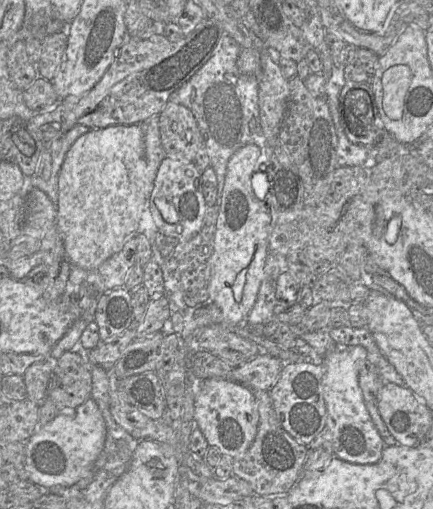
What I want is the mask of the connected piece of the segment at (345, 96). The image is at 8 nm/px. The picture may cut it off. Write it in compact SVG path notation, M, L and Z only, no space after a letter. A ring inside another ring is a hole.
M345 81L339 95L341 123L348 139L373 146L386 132L370 83Z

